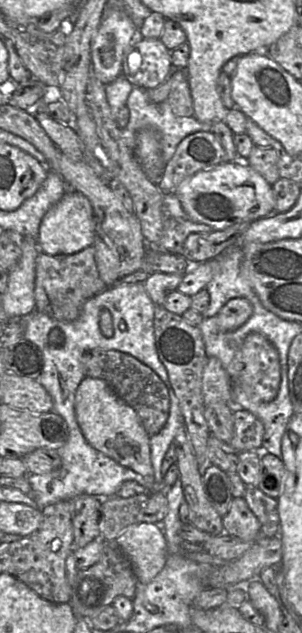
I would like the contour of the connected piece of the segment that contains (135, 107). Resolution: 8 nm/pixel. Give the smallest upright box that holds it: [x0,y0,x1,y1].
[121,87,212,168]

